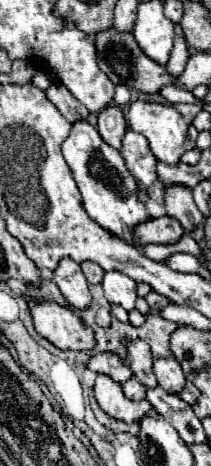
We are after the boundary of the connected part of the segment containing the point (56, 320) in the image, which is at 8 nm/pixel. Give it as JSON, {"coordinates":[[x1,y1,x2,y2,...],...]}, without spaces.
{"coordinates":[[55,302,29,304,35,330,61,350,91,350,95,346,93,330,71,310]]}

